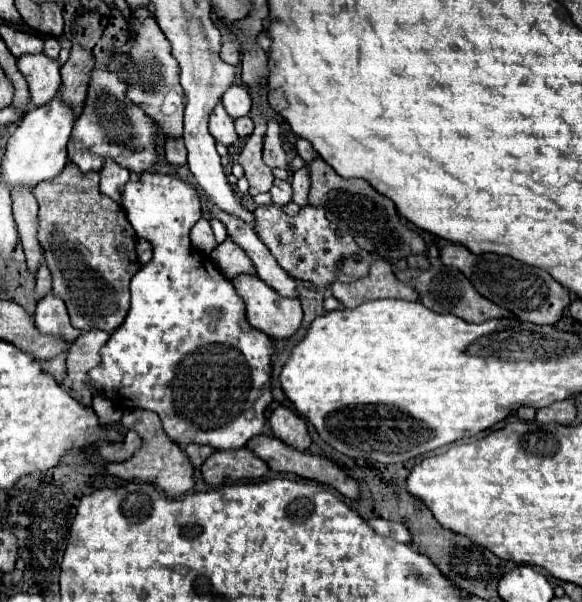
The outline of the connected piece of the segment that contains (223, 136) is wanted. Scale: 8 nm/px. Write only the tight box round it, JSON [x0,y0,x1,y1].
[209,103,239,147]

